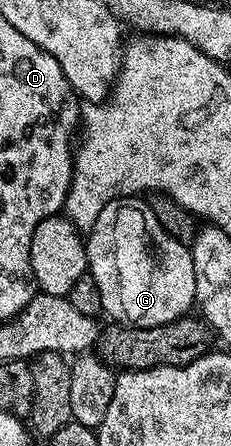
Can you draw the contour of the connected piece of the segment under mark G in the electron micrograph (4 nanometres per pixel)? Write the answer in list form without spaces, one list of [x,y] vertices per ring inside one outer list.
[[[122,197],[113,199],[103,209],[103,213],[99,213],[99,217],[95,217],[95,225],[87,232],[87,242],[85,252],[89,258],[88,274],[92,275],[95,285],[99,285],[99,297],[101,298],[101,310],[107,316],[110,315],[112,322],[117,325],[127,327],[158,327],[159,325],[167,325],[173,323],[177,319],[184,319],[190,314],[189,310],[194,310],[197,302],[197,294],[195,293],[195,265],[193,264],[193,252],[188,246],[179,241],[175,241],[175,237],[171,237],[163,229],[163,225],[159,225],[159,221],[155,221],[155,213],[151,213],[148,202],[141,197]]]

